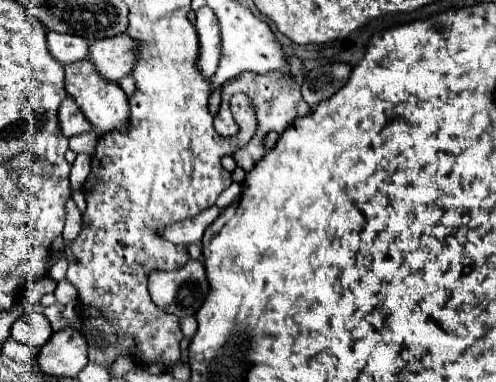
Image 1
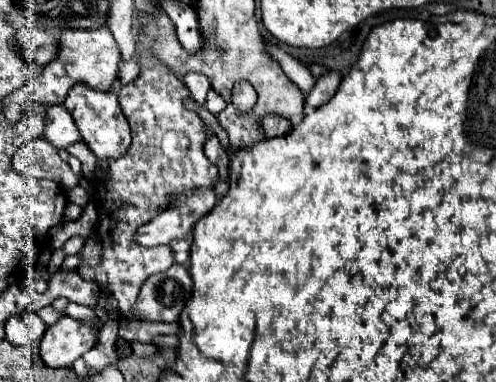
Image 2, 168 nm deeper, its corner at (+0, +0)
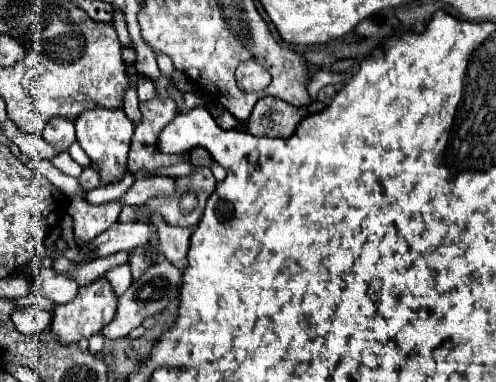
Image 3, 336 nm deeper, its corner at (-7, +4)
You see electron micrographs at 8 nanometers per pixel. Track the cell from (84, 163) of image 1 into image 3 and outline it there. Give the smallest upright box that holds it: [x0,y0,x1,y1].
[68,143,90,167]

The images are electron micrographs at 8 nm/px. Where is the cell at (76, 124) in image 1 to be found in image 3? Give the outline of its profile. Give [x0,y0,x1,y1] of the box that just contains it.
[42,117,76,151]

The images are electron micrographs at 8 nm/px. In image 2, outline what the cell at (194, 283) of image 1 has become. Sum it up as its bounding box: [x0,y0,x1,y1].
[133,265,193,321]

